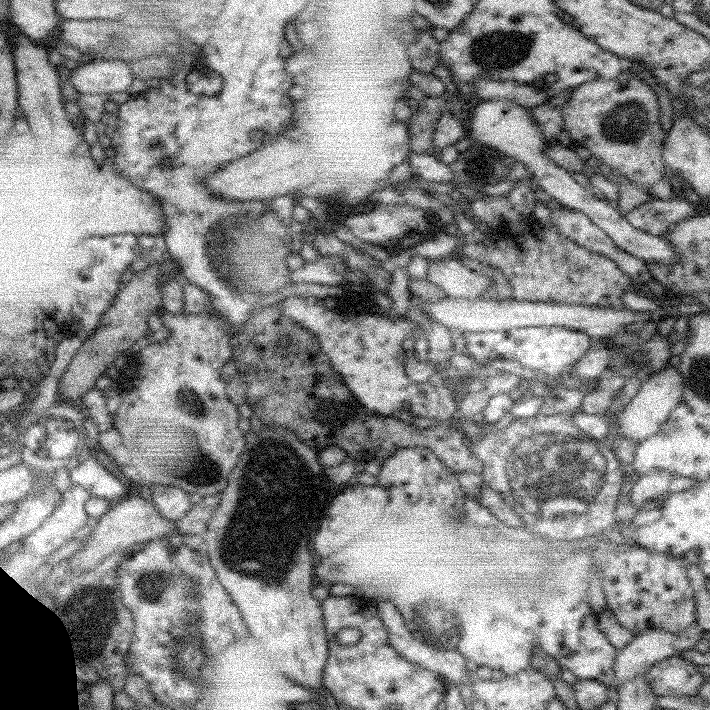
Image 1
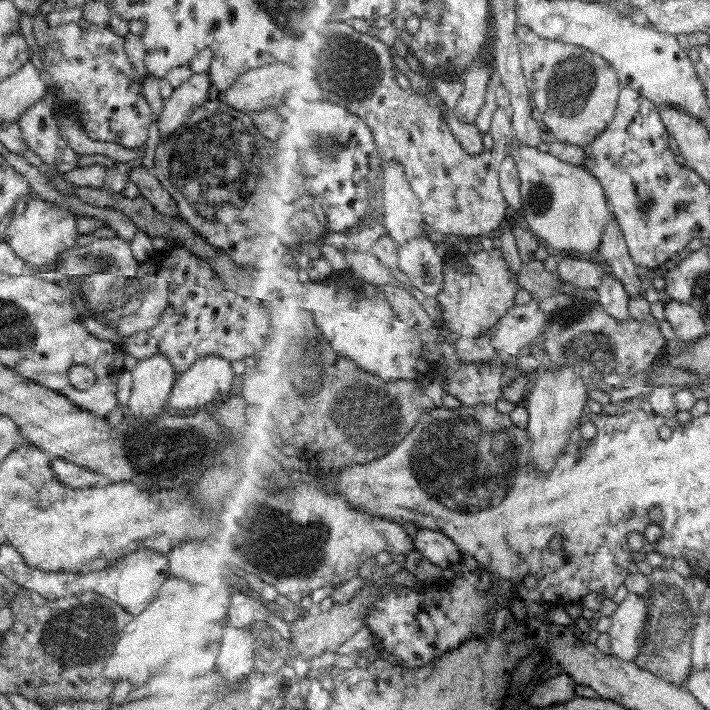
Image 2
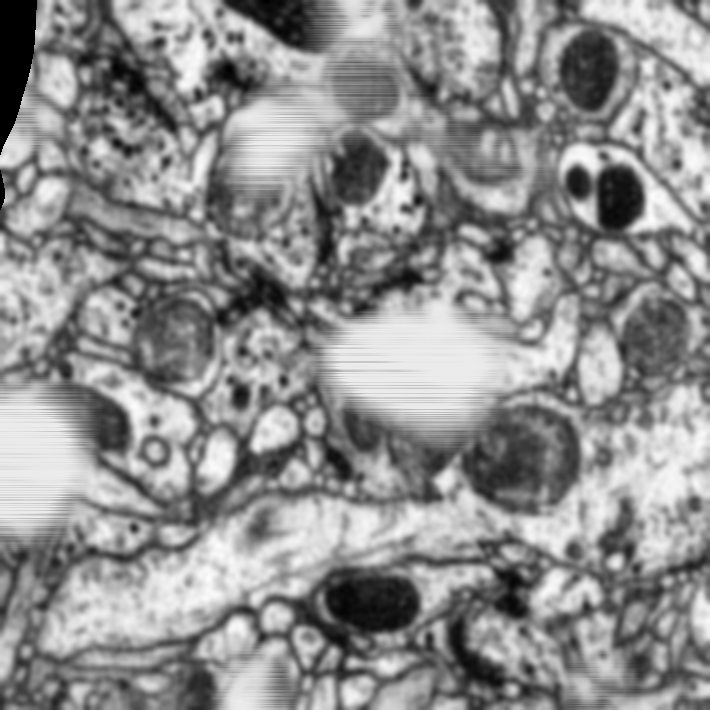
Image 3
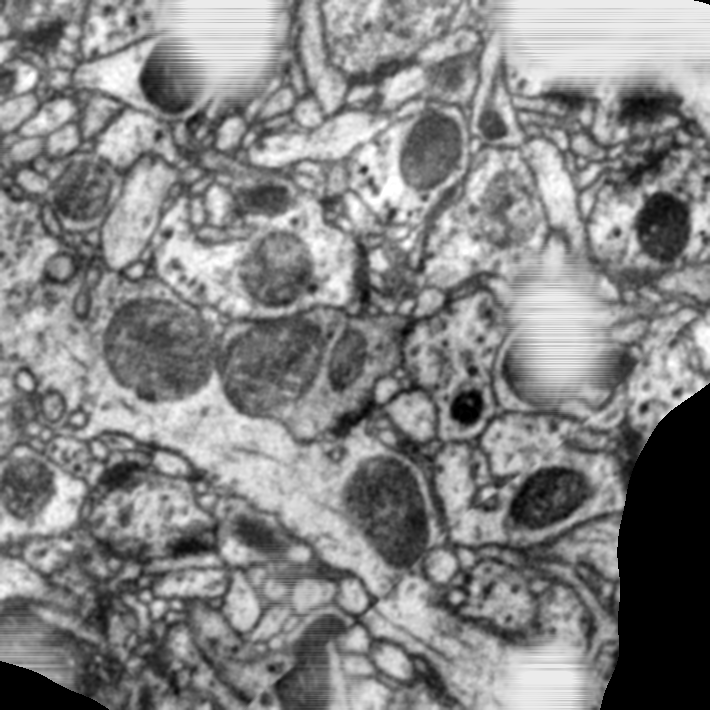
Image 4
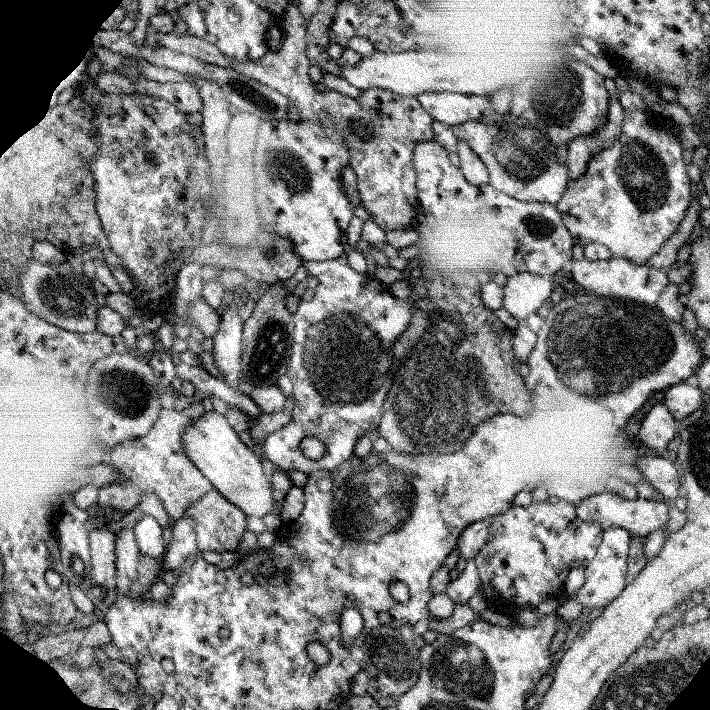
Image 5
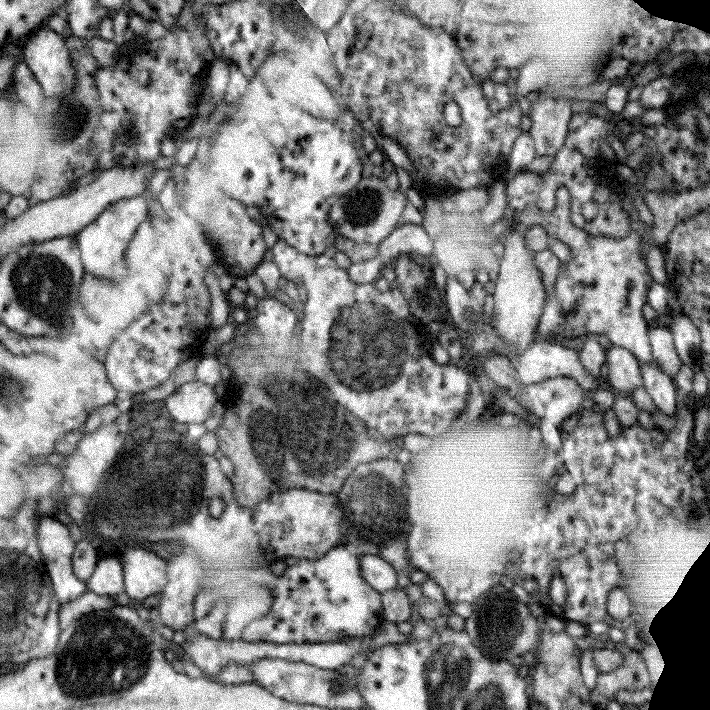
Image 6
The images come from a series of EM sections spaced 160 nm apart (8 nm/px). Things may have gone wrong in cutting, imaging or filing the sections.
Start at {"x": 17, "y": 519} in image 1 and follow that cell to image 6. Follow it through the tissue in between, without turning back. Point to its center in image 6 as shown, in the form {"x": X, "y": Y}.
{"x": 185, "y": 573}

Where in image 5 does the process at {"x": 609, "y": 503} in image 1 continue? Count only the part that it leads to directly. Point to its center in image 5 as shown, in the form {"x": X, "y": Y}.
{"x": 383, "y": 131}

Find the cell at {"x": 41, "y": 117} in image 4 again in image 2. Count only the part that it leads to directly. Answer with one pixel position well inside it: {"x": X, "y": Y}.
{"x": 611, "y": 247}

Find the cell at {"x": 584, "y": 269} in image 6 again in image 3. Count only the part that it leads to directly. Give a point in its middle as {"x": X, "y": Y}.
{"x": 615, "y": 257}

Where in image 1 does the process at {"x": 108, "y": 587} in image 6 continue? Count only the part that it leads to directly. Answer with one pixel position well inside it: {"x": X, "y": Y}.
{"x": 173, "y": 504}

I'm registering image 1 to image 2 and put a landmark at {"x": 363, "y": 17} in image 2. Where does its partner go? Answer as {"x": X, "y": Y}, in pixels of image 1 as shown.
{"x": 685, "y": 334}

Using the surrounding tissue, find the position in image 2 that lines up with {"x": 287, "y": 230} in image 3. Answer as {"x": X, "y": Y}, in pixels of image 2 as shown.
{"x": 240, "y": 214}

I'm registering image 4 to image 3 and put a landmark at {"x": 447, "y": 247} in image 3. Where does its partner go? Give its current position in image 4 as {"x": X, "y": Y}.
{"x": 311, "y": 189}

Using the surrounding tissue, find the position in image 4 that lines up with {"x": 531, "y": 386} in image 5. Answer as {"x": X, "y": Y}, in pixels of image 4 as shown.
{"x": 319, "y": 454}

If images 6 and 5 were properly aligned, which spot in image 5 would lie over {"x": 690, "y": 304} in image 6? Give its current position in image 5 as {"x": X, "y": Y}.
{"x": 57, "y": 540}

